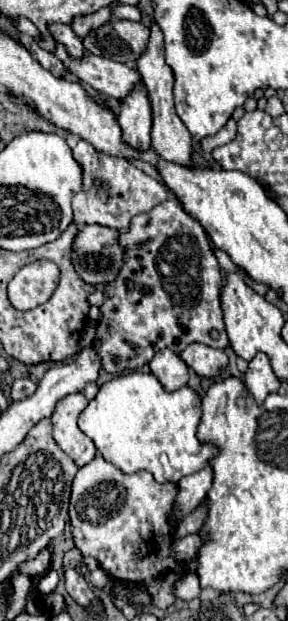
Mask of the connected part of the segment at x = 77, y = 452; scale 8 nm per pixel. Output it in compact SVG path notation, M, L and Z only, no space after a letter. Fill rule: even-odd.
M70 394L68 398L62 398L52 414L54 422L54 440L56 444L74 460L78 468L86 466L96 456L96 446L92 440L78 428L78 416L88 406L88 400L84 394Z

